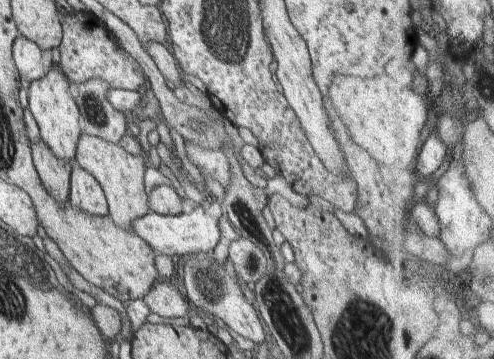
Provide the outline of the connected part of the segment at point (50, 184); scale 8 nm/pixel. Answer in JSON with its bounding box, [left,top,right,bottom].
[31,140,71,207]

